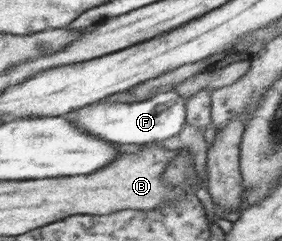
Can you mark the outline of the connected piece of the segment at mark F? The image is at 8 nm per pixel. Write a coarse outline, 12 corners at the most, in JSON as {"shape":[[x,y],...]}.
{"shape":[[172,90],[142,102],[100,100],[69,116],[120,146],[184,130],[187,103]]}

